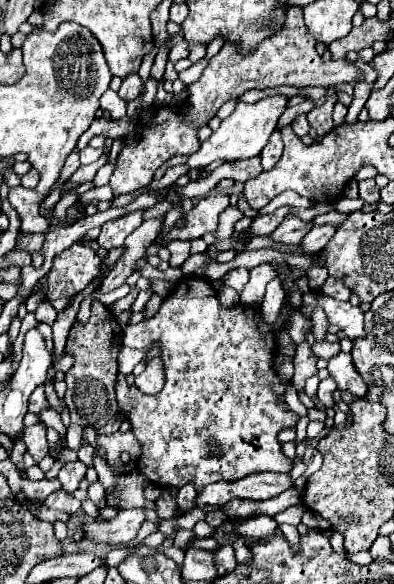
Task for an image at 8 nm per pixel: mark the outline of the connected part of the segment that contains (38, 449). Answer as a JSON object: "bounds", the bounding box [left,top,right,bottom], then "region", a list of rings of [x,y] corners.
{"bounds":[23,423,49,463],"region":[[[37,423],[37,425],[27,427],[27,429],[23,431],[23,441],[25,441],[25,445],[27,445],[27,451],[29,451],[31,457],[35,459],[35,463],[39,463],[39,461],[47,455],[47,451],[49,451],[45,433],[47,433],[45,423]]]}

